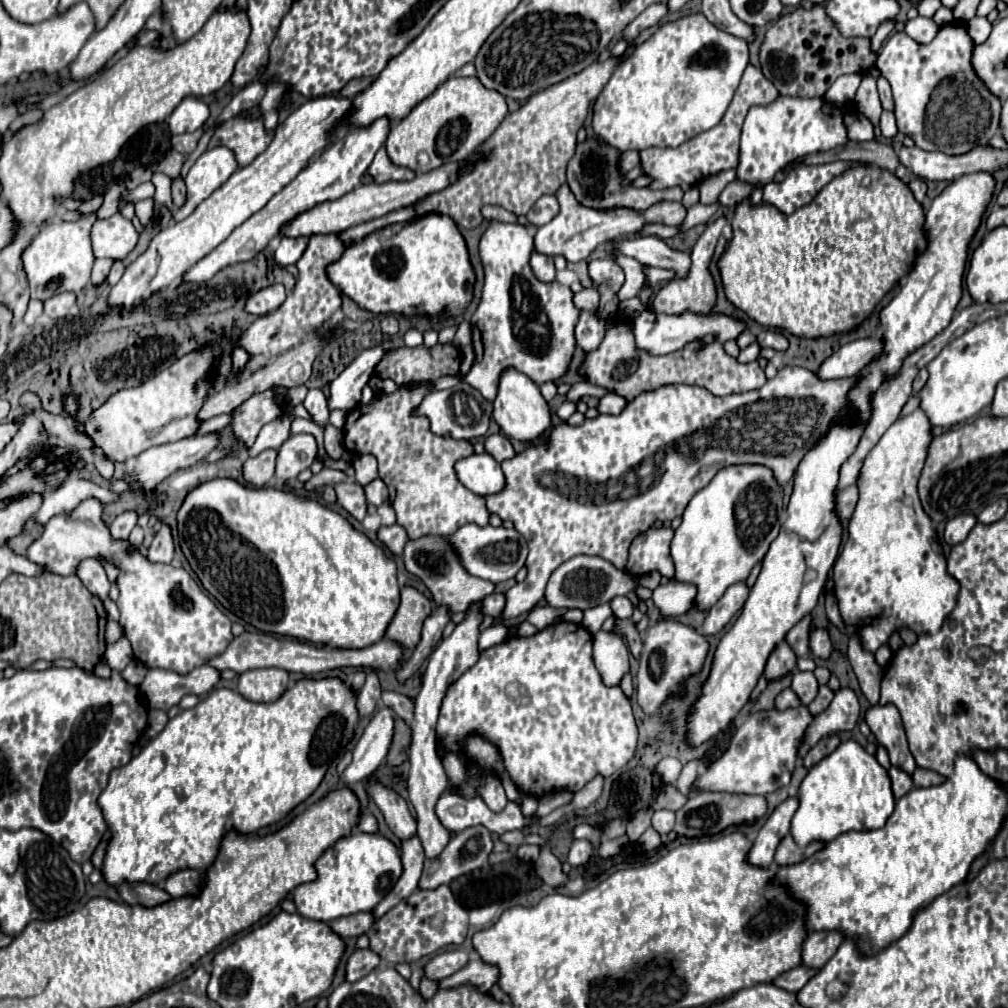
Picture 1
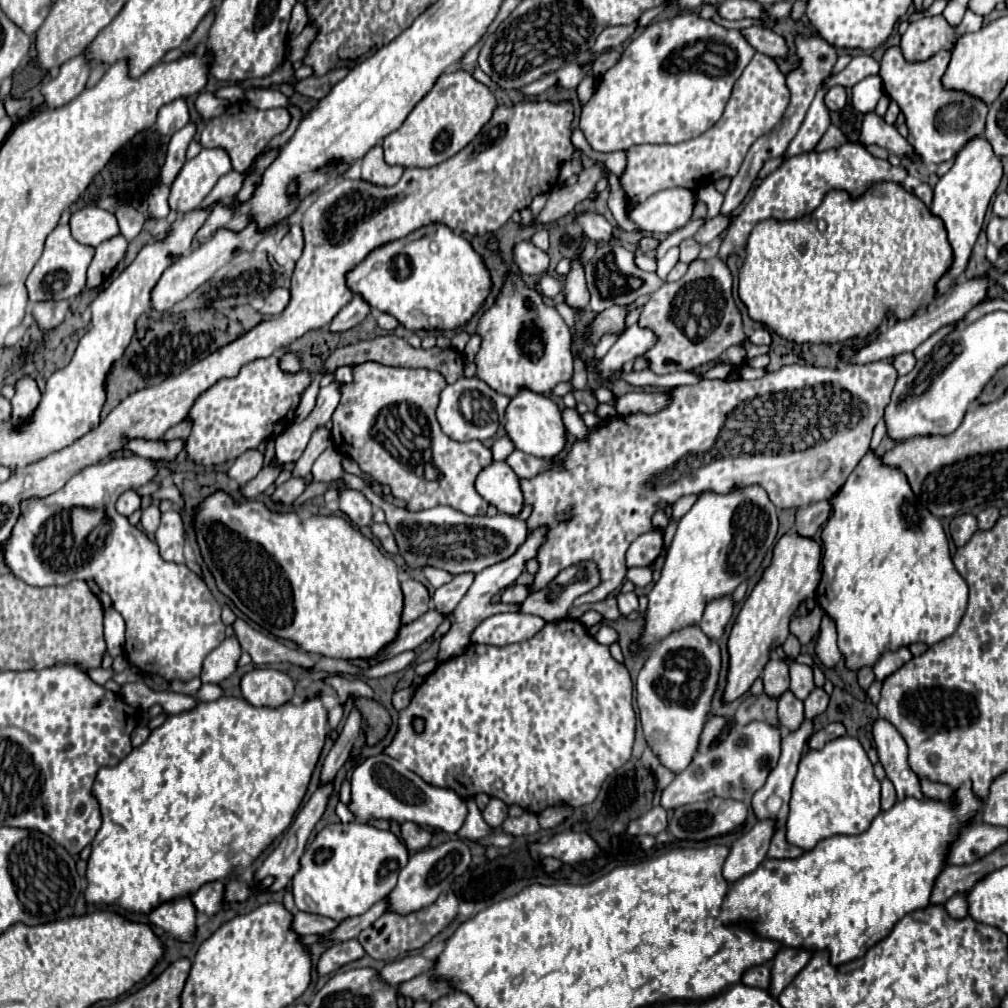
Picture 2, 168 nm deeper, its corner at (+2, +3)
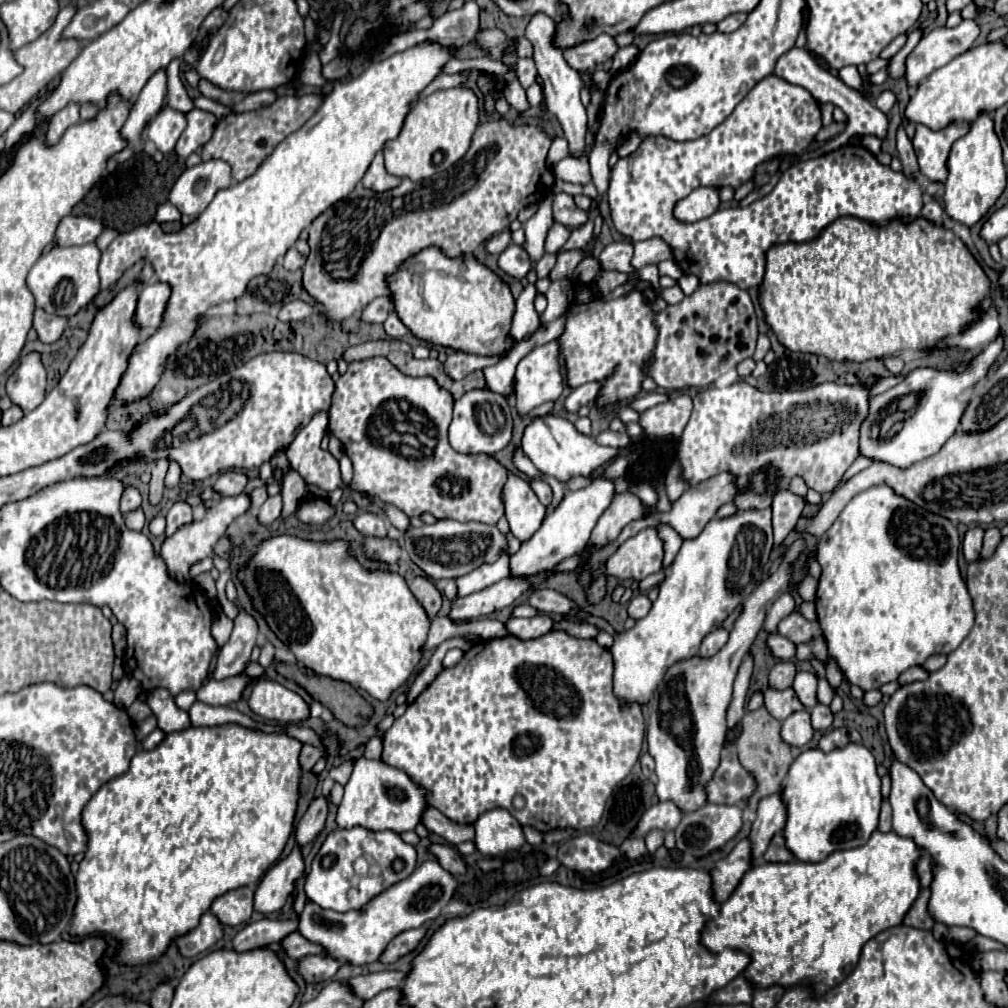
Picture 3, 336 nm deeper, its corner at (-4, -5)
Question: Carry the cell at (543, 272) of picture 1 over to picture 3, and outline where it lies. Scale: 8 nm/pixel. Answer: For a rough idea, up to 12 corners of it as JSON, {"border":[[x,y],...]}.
{"border":[[519,245],[499,255],[499,267],[515,279],[535,269],[529,253]]}

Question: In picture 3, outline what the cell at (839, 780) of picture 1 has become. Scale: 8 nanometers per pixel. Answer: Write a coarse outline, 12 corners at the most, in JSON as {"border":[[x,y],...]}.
{"border":[[849,743],[801,753],[783,835],[801,861],[861,847],[881,779]]}

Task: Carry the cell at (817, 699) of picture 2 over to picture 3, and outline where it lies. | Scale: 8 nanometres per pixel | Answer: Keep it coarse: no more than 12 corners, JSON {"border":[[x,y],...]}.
{"border":[[817,703],[811,711],[813,729],[829,729],[833,713]]}

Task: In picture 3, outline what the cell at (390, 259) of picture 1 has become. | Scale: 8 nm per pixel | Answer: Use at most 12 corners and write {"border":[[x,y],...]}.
{"border":[[427,247],[387,285],[419,339],[511,347],[509,287],[473,255]]}

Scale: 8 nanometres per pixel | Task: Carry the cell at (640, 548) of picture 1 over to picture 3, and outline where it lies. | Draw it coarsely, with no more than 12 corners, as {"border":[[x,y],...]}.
{"border":[[653,527],[627,539],[607,573],[641,581],[661,571],[663,543]]}

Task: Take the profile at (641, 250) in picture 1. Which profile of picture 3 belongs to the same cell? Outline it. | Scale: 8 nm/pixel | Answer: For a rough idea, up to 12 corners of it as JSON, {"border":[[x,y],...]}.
{"border":[[555,193],[553,219],[577,229],[589,213],[575,207],[573,197]]}

